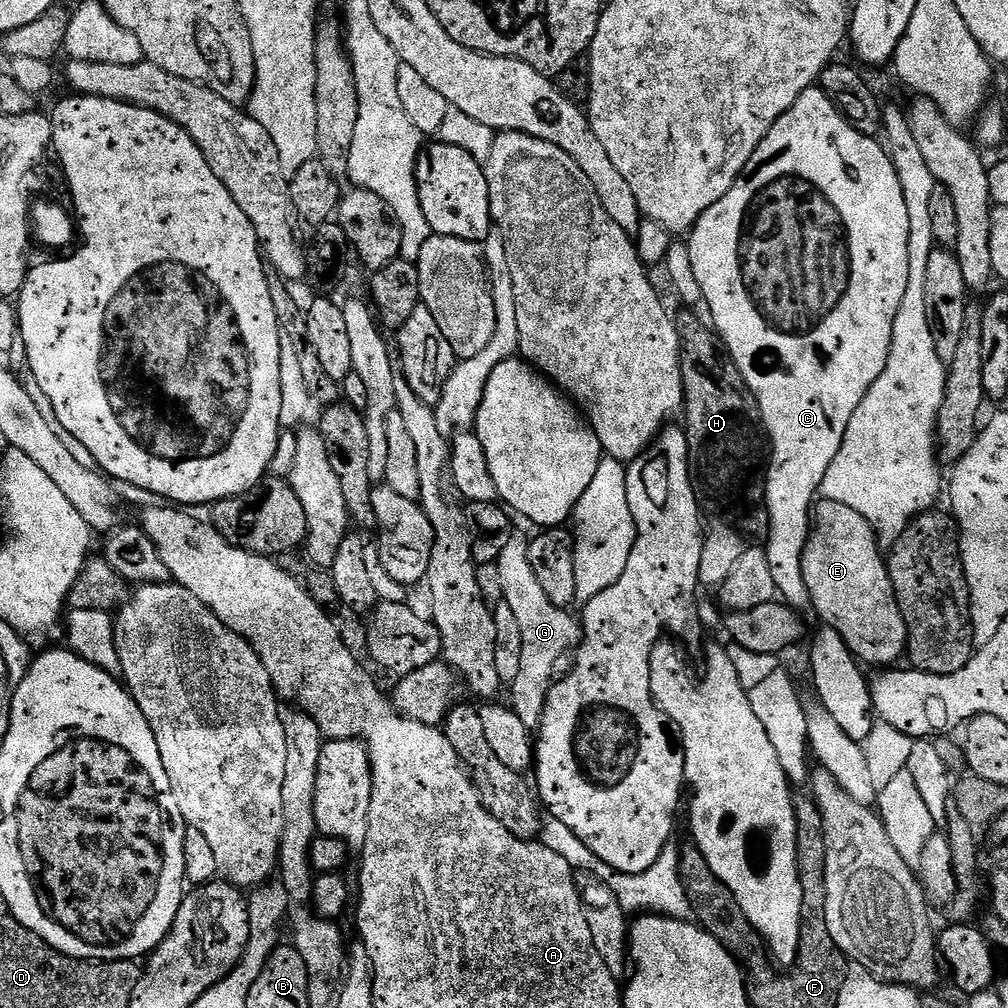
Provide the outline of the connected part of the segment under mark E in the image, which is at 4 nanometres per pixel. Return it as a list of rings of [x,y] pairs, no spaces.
[[[821,499],[814,508],[814,523],[808,534],[802,558],[802,574],[806,578],[806,590],[810,590],[811,607],[821,616],[823,623],[841,636],[861,665],[873,664],[880,670],[892,666],[896,659],[905,655],[908,647],[908,631],[898,610],[898,598],[890,582],[890,574],[882,549],[876,543],[876,534],[858,510],[842,506],[842,502]]]

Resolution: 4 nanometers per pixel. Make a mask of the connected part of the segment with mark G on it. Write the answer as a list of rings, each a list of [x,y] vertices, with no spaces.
[[[520,534],[512,535],[495,564],[498,566],[499,576],[502,577],[504,603],[510,606],[510,610],[514,610],[518,617],[518,627],[522,629],[522,667],[518,669],[518,678],[514,678],[510,685],[510,704],[515,708],[518,718],[522,718],[522,723],[536,730],[543,722],[548,692],[557,675],[556,663],[567,654],[568,647],[570,652],[573,645],[581,639],[582,628],[577,617],[575,620],[571,616],[573,613],[569,609],[554,606],[554,602],[546,598],[538,578],[534,575],[534,569],[530,566],[528,540],[525,537],[520,537]]]

